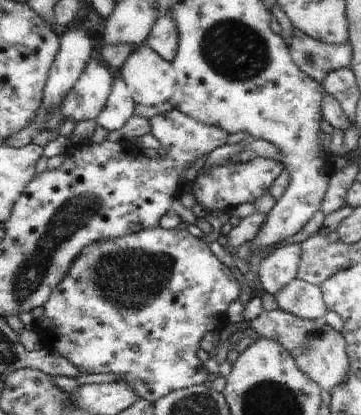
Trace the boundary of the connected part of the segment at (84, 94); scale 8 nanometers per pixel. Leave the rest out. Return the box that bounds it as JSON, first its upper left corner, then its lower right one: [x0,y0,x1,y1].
[62,61,117,120]

